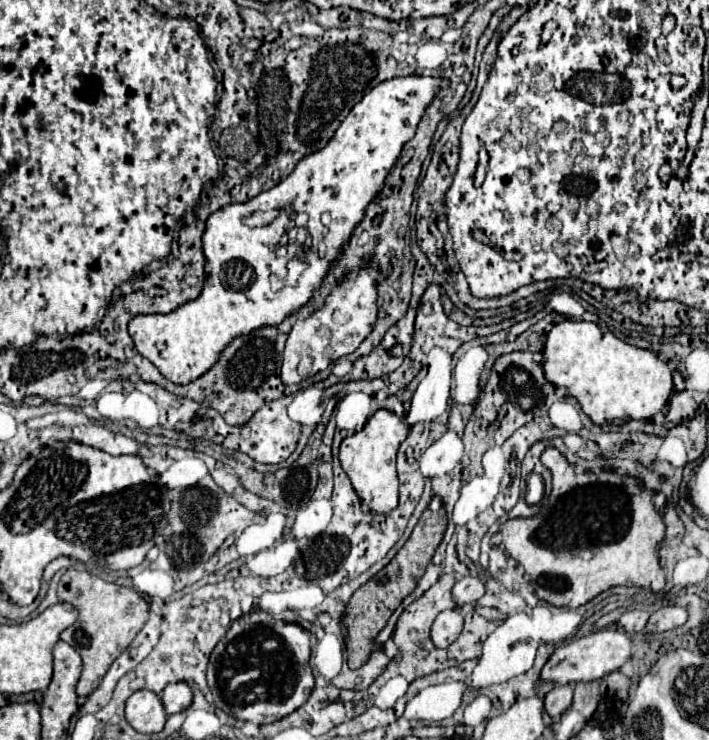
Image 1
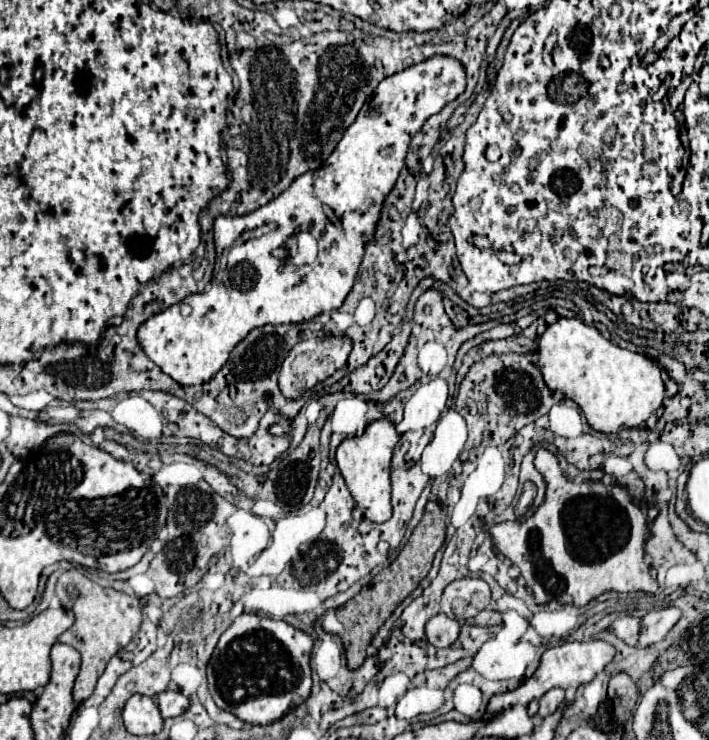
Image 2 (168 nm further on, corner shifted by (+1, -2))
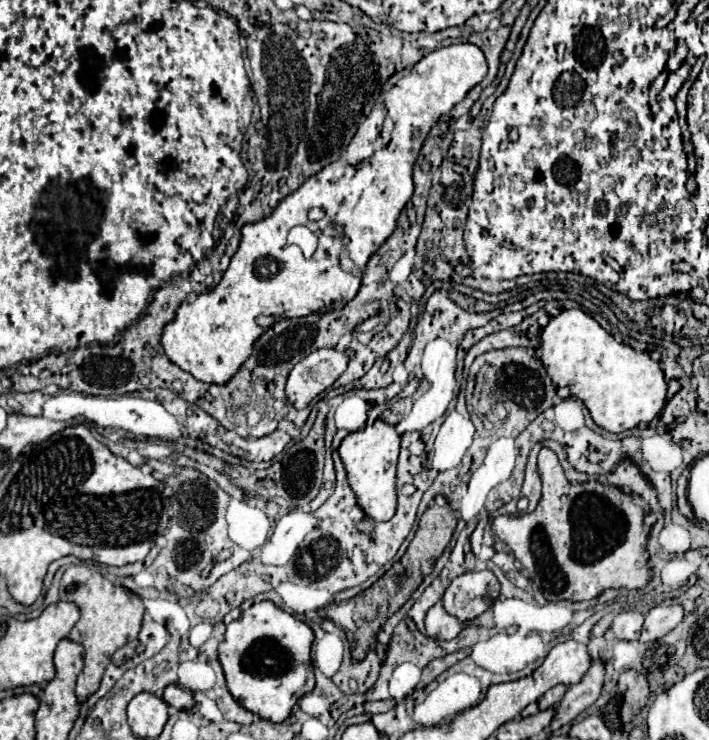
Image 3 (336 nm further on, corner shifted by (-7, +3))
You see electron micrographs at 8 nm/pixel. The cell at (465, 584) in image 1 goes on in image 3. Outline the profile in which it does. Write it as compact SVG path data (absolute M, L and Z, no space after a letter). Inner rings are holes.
M488 569L470 571L456 577L444 593L444 609L460 619L460 623L468 623L482 615L500 595L500 583L496 575Z

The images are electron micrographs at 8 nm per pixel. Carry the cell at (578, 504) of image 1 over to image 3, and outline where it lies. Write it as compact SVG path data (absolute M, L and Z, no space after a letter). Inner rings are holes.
M542 447L538 455L538 473L542 477L542 499L532 513L526 515L498 515L492 519L492 533L504 541L514 557L526 569L528 579L532 579L544 593L548 601L590 601L596 599L606 589L642 589L650 581L650 571L646 567L644 547L648 535L644 533L644 511L628 495L616 487L602 485L598 481L586 481L570 485L556 453Z

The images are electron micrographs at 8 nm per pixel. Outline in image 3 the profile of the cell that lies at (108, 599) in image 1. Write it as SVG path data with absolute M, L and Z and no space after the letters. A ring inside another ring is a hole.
M72 565L64 571L60 581L60 597L76 603L80 609L80 619L70 631L68 639L82 643L82 647L86 649L84 669L78 675L78 683L76 683L76 697L82 703L92 693L98 691L104 669L112 653L138 635L144 615L144 605L136 593L126 593L120 587L114 587L98 571L88 569L88 565Z

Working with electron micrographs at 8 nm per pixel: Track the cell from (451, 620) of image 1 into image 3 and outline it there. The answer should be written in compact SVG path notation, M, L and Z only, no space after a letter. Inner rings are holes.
M436 603L426 613L426 635L432 639L454 639L462 631L462 623L448 615L442 603Z

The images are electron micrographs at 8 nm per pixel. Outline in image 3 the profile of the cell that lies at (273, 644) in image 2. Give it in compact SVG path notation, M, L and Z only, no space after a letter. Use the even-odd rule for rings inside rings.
M272 601L254 603L250 609L242 611L242 615L228 625L226 637L218 649L226 683L234 699L254 715L282 723L298 699L314 689L310 659L312 641L312 629Z

